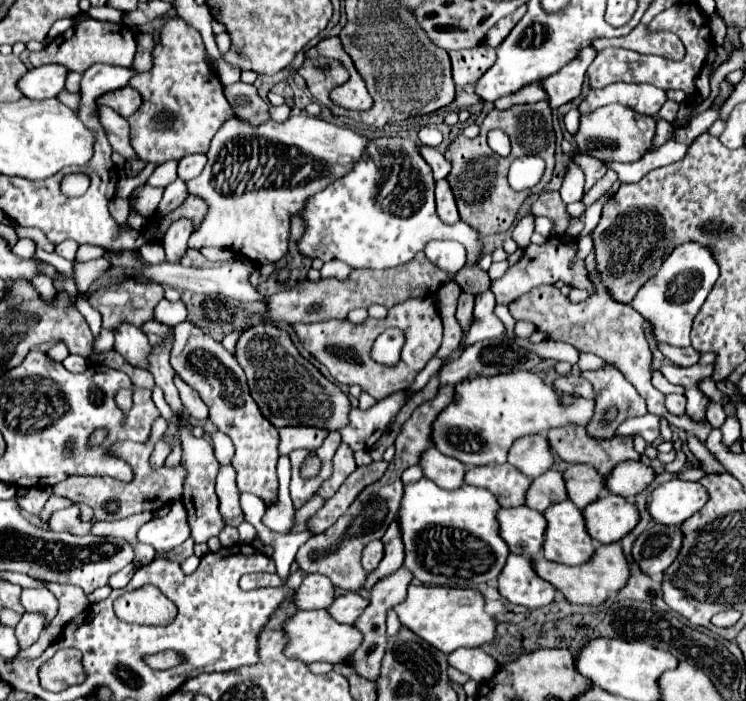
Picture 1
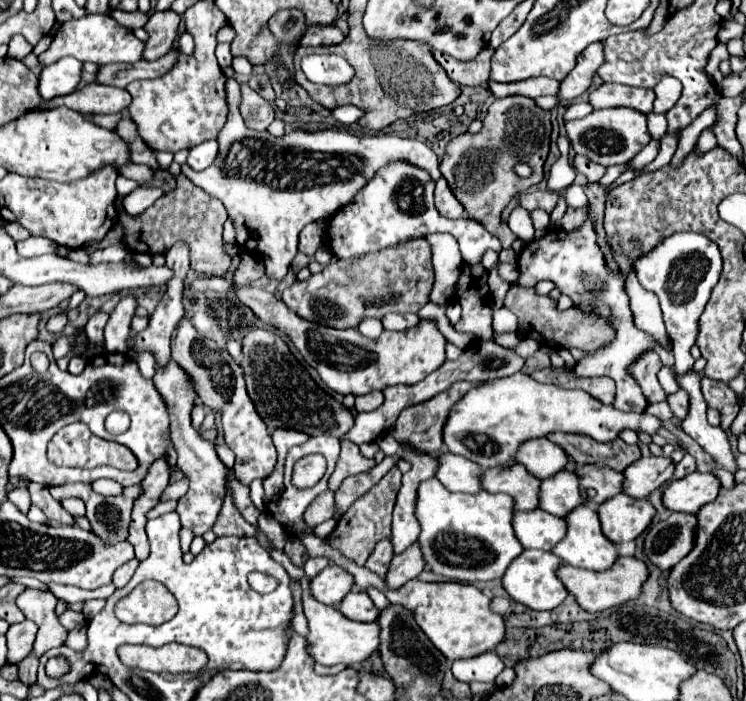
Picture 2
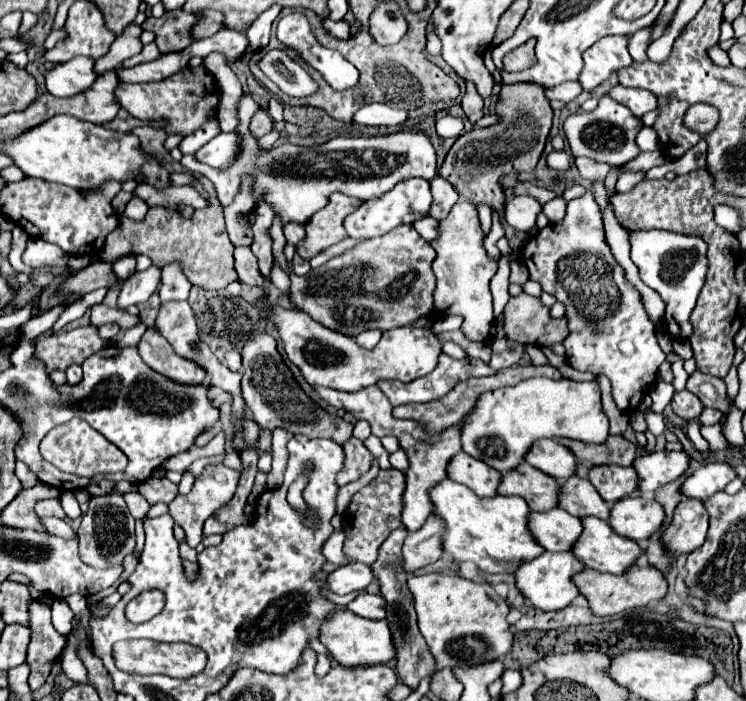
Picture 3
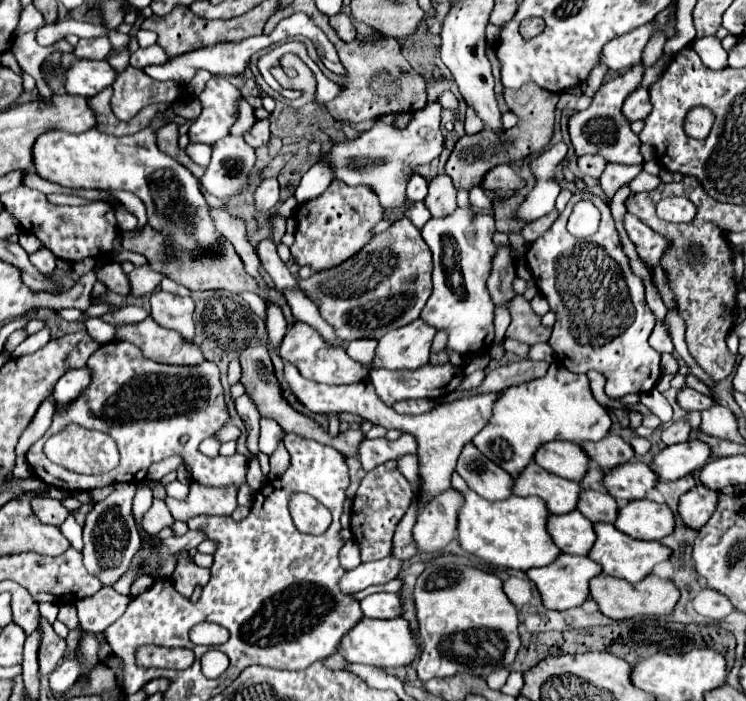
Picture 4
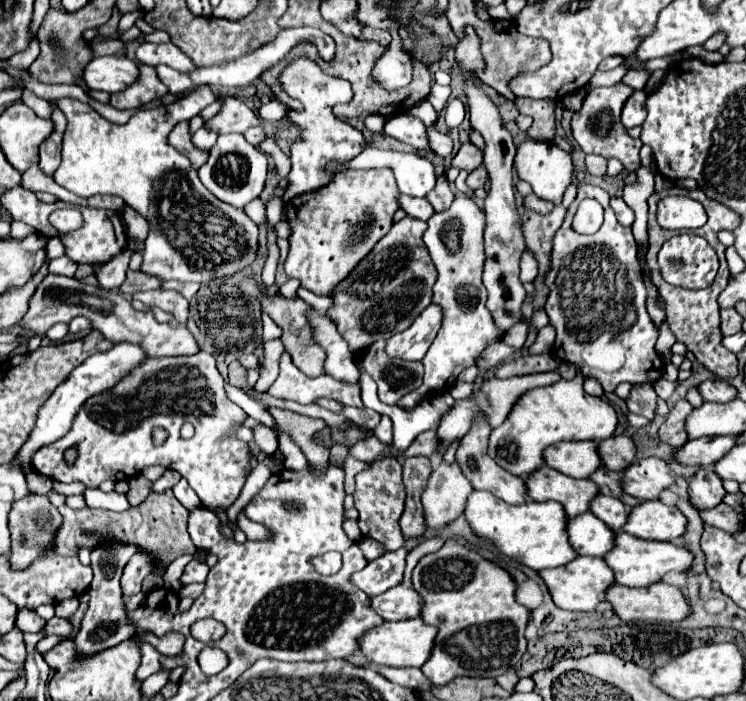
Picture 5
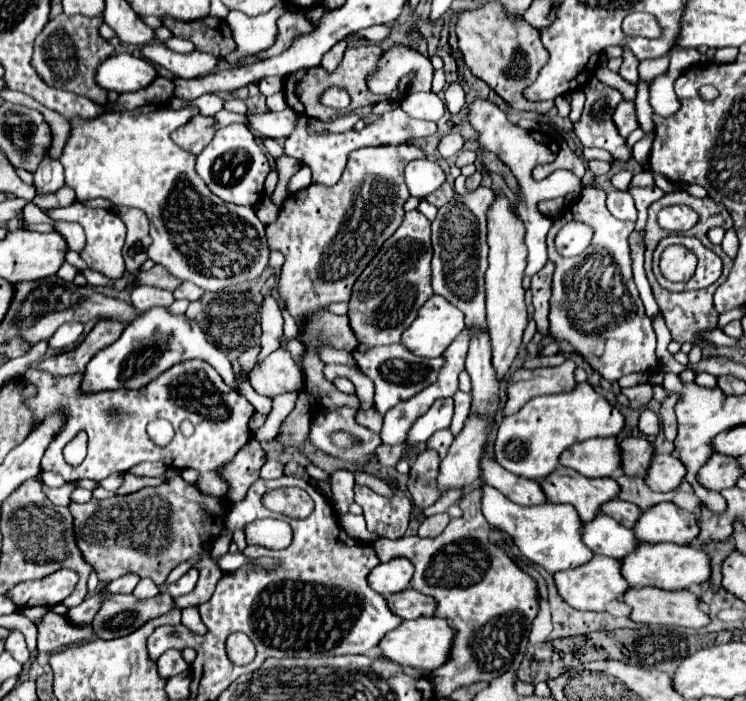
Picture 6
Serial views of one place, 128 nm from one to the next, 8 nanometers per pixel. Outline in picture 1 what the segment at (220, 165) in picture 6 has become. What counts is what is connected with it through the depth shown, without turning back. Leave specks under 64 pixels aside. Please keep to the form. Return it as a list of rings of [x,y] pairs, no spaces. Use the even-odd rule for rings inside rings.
[[[204,154],[186,156],[184,160],[180,160],[180,162],[178,162],[178,178],[180,178],[180,180],[184,180],[184,182],[188,182],[188,180],[196,178],[196,176],[202,172],[204,164],[206,164],[206,156],[204,156]]]

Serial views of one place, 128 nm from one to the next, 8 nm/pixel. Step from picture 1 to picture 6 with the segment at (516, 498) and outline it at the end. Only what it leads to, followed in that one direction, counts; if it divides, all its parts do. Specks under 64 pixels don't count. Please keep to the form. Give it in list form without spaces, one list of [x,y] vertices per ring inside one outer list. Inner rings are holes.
[[[556,468],[542,478],[540,488],[548,502],[572,504],[584,522],[596,516],[600,504],[612,500],[620,492],[620,486],[612,478],[586,478],[568,468]]]

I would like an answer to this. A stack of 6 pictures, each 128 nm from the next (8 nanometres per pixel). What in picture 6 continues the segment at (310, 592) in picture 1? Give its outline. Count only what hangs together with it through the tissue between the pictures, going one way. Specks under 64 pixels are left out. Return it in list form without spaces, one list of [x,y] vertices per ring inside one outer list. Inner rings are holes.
[[[392,558],[390,562],[372,568],[372,572],[368,574],[368,584],[374,592],[386,598],[394,592],[404,590],[412,578],[412,572],[414,568],[408,558]]]

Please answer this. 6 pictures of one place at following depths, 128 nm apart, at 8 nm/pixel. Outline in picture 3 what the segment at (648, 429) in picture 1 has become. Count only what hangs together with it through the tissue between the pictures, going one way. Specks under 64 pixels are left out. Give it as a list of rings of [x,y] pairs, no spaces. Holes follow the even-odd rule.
[[[530,378],[516,386],[484,392],[460,422],[462,450],[476,460],[484,460],[498,472],[516,468],[528,448],[540,438],[574,438],[590,444],[604,444],[608,438],[608,416],[600,404],[598,384]],[[654,382],[652,388],[650,388],[650,394],[652,394],[652,412],[656,414],[664,414],[666,406],[670,404],[672,396],[674,396],[674,386],[668,384],[668,382]]]

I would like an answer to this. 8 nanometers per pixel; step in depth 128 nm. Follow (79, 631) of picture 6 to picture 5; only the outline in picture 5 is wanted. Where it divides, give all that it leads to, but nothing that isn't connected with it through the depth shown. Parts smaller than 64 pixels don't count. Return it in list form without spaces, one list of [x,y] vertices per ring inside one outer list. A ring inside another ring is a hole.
[[[18,608],[18,616],[16,616],[16,626],[22,632],[38,632],[44,626],[44,618],[40,618],[36,614],[36,610],[32,608]]]

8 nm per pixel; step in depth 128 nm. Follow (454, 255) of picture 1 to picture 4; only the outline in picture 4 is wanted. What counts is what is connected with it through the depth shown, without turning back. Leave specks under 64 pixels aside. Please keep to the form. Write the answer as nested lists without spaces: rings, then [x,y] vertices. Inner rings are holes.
[[[420,202],[420,204],[414,204],[414,206],[406,212],[406,216],[412,220],[412,224],[414,224],[418,230],[422,230],[424,224],[428,222],[428,218],[430,218],[430,212],[428,212],[428,208],[424,206],[424,202]]]

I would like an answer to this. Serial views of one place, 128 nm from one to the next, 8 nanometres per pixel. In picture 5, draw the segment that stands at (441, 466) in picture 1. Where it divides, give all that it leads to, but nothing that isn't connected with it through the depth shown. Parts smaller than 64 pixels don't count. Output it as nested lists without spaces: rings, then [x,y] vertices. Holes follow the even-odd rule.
[[[478,418],[472,426],[472,432],[468,432],[468,436],[464,438],[464,442],[460,442],[458,452],[456,452],[456,462],[460,466],[460,470],[464,472],[464,476],[470,480],[474,490],[486,490],[492,492],[496,498],[508,502],[508,504],[522,504],[526,500],[526,488],[524,488],[524,480],[506,472],[504,468],[498,468],[498,464],[488,458],[486,454],[486,446],[488,446],[488,436],[490,436],[490,426]]]

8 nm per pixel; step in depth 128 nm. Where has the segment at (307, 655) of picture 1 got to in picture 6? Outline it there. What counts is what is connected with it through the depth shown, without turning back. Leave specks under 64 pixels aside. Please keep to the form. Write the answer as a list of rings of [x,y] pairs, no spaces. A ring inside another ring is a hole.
[[[416,618],[416,620],[404,620],[398,628],[388,632],[380,640],[382,656],[400,664],[402,668],[420,668],[426,672],[432,672],[444,664],[444,658],[448,658],[448,648],[452,646],[452,628],[442,618]]]

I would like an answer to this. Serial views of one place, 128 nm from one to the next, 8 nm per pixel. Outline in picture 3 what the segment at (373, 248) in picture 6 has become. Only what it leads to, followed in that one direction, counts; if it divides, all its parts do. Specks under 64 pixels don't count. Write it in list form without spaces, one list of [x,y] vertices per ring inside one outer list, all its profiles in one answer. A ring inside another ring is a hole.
[[[340,194],[332,196],[328,206],[316,212],[312,220],[306,224],[306,240],[298,244],[296,252],[302,258],[310,260],[318,252],[326,250],[328,246],[344,240],[346,238],[346,232],[342,226],[344,216],[354,212],[354,208],[358,208],[360,204],[362,204],[360,200],[352,200],[350,196],[340,196]]]

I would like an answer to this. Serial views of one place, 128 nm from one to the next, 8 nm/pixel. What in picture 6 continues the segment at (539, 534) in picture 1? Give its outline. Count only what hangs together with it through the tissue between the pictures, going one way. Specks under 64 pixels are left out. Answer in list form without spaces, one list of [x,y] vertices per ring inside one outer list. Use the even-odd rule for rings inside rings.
[[[596,514],[594,520],[584,524],[582,542],[588,544],[594,554],[604,554],[618,560],[622,560],[636,546],[634,532],[606,514]]]

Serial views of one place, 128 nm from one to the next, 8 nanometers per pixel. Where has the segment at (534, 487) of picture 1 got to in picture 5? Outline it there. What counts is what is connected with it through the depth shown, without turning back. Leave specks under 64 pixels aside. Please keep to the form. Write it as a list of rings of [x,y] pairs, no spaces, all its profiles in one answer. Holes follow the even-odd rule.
[[[596,496],[592,502],[590,502],[590,512],[600,518],[610,530],[620,530],[622,524],[626,522],[628,518],[628,508],[618,500],[618,498],[612,498],[612,496]]]

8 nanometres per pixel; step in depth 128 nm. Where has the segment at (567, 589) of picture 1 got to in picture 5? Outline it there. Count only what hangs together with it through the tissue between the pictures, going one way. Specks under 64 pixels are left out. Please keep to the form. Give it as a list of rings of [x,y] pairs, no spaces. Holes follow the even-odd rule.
[[[656,582],[646,588],[630,588],[630,586],[622,586],[622,584],[612,584],[606,590],[606,602],[612,604],[616,616],[622,622],[636,622],[636,620],[674,622],[674,620],[682,620],[690,614],[690,606],[684,600],[684,594],[680,592],[680,588],[670,586],[666,582]]]

